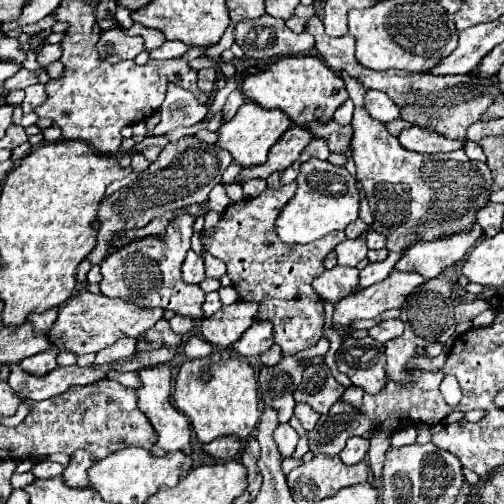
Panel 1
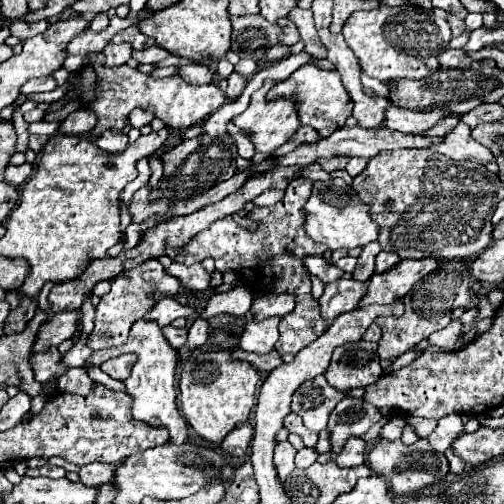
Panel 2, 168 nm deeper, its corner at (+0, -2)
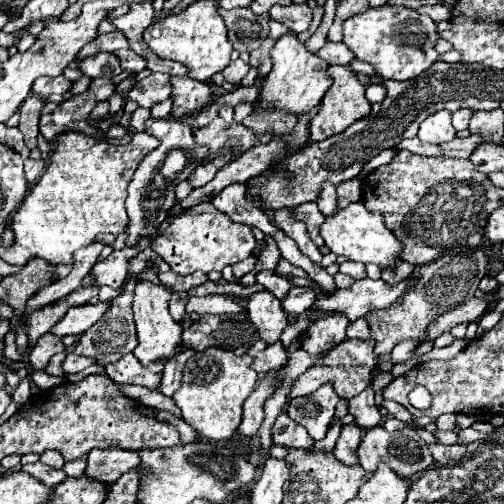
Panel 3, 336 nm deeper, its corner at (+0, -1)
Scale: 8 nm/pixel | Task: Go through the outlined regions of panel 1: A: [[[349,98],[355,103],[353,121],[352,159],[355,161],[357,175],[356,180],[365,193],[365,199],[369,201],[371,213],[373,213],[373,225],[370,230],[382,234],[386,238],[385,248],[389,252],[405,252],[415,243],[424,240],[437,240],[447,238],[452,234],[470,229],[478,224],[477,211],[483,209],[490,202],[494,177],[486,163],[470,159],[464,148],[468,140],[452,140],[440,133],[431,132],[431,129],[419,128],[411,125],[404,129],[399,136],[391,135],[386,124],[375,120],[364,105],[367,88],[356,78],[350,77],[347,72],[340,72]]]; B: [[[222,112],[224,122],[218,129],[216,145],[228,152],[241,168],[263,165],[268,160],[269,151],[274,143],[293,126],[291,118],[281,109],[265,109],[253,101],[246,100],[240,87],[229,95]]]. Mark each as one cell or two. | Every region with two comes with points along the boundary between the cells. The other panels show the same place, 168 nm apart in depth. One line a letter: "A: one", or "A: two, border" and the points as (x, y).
A: two, border (397, 136), (396, 139), (411, 151), (436, 153), (463, 149)
B: two, border (245, 99), (234, 115), (228, 120), (224, 120)

